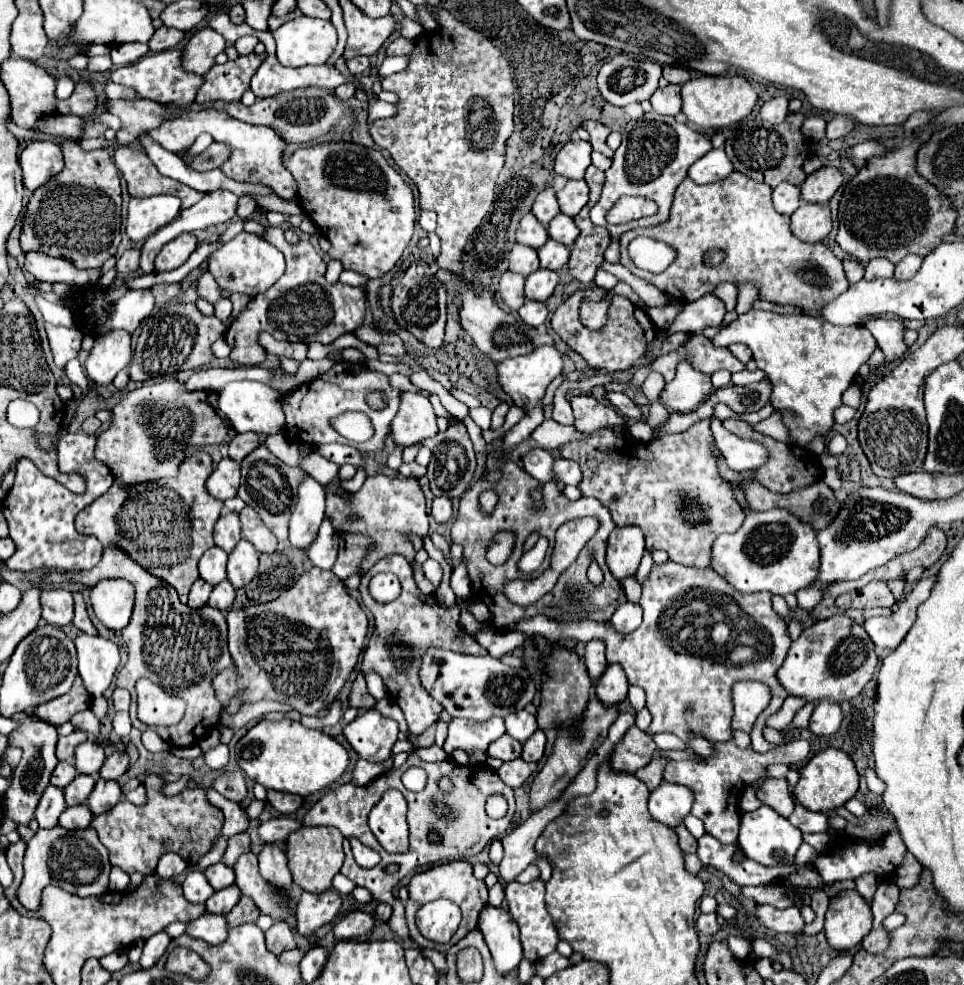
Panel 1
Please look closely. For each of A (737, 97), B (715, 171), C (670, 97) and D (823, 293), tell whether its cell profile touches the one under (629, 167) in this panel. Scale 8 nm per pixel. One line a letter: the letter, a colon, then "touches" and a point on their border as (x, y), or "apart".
A: touches (695, 128)
B: touches (697, 159)
C: touches (662, 113)
D: touches (662, 221)

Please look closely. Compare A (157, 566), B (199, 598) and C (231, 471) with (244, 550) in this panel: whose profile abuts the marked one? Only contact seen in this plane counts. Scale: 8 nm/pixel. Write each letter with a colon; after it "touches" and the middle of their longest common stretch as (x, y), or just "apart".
A: apart
B: apart
C: apart

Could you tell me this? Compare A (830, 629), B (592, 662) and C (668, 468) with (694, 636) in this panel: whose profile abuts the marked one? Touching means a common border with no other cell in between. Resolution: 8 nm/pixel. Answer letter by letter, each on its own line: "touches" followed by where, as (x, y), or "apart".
A: touches (780, 667)
B: touches (605, 646)
C: touches (688, 565)

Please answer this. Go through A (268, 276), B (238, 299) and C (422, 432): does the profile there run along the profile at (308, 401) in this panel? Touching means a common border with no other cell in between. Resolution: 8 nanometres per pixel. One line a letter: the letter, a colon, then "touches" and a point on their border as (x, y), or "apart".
A: apart
B: apart
C: touches (395, 414)

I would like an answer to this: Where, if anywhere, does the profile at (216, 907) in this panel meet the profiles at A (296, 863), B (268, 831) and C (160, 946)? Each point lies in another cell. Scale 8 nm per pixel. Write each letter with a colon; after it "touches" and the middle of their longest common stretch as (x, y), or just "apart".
A: apart
B: apart
C: apart

